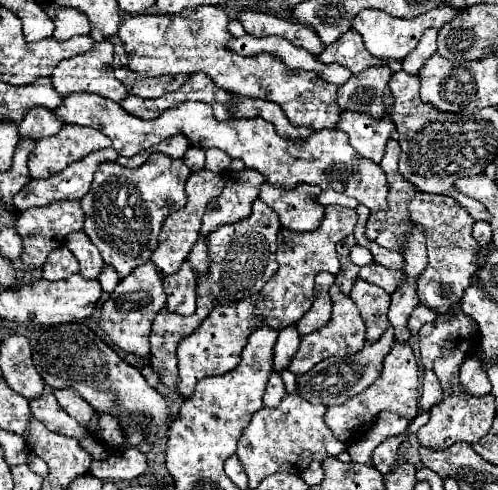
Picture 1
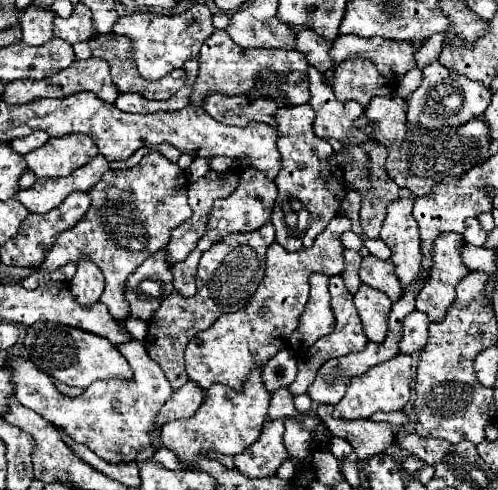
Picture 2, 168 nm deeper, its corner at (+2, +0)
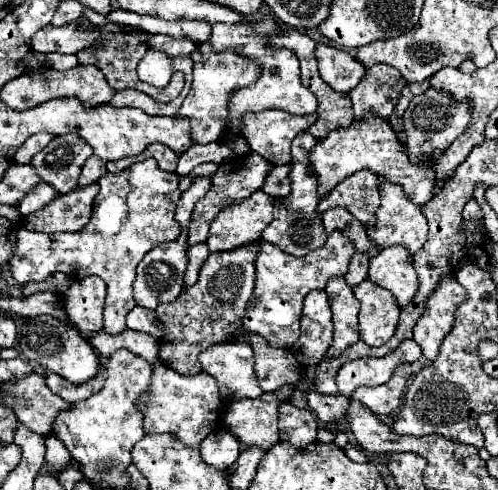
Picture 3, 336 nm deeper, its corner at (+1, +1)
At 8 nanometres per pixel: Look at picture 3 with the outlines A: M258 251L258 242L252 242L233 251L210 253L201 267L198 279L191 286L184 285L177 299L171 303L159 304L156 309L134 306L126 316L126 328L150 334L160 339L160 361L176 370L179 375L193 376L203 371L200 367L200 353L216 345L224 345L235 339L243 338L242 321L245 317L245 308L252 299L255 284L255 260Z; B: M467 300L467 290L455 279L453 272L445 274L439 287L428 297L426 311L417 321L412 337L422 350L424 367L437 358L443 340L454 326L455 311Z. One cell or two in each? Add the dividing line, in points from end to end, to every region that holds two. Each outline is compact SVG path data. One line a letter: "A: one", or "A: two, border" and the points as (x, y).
A: two, border (156, 309), (156, 316), (164, 327), (164, 332), (160, 339)
B: one

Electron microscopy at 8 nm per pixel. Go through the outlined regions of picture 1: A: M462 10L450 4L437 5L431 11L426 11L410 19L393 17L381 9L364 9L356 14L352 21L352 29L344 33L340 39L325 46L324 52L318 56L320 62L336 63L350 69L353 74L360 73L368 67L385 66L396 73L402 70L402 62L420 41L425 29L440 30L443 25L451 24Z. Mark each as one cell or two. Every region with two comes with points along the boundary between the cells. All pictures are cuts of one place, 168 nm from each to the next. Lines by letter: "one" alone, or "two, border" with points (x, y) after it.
A: two, border (352, 29), (359, 34), (365, 47), (375, 56), (384, 60), (394, 58), (402, 60)

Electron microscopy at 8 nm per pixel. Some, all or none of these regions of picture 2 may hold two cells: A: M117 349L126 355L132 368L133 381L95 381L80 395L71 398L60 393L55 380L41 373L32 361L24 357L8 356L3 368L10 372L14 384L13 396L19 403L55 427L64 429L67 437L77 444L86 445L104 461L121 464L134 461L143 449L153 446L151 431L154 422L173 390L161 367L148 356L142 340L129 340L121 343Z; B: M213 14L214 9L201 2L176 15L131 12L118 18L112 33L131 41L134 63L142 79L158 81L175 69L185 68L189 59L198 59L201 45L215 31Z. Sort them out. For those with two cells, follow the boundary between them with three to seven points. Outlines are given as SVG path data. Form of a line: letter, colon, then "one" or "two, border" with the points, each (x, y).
A: one
B: one

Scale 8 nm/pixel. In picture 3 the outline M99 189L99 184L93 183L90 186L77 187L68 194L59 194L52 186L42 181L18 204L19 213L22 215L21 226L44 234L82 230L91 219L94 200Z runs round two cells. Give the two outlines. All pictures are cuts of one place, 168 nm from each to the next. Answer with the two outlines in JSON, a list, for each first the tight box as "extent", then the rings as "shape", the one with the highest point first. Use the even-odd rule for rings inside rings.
[{"extent":[18,181,60,217],"shape":[[[42,181],[37,184],[35,190],[32,190],[28,196],[23,197],[23,200],[18,204],[19,213],[24,217],[33,212],[38,212],[55,196],[60,196],[60,194],[52,186]]]},{"extent":[21,184,99,234],"shape":[[[99,184],[77,187],[68,194],[55,196],[45,207],[22,217],[21,226],[33,232],[57,234],[82,230],[91,219]]]}]

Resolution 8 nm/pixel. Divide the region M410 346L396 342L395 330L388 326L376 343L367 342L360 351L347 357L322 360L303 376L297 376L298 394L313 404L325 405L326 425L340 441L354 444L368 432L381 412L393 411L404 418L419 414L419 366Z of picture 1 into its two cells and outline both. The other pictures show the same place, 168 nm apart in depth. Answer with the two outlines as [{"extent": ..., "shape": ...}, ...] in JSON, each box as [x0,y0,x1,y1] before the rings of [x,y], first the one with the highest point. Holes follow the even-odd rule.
[{"extent":[297,326,396,408],"shape":[[[388,326],[379,341],[376,341],[376,343],[367,342],[360,351],[353,353],[353,355],[320,361],[303,376],[297,376],[298,394],[306,401],[325,405],[326,408],[342,405],[353,395],[362,393],[364,389],[370,387],[380,377],[380,372],[383,369],[383,359],[390,353],[394,342],[396,342],[395,330]]]},{"extent":[324,342,419,445],"shape":[[[394,342],[394,346],[388,356],[383,359],[383,369],[380,377],[364,389],[362,393],[353,395],[342,405],[327,408],[324,420],[329,429],[335,433],[335,437],[347,445],[358,442],[368,429],[372,427],[379,413],[393,411],[404,418],[414,418],[419,414],[419,366],[411,345]]]}]

